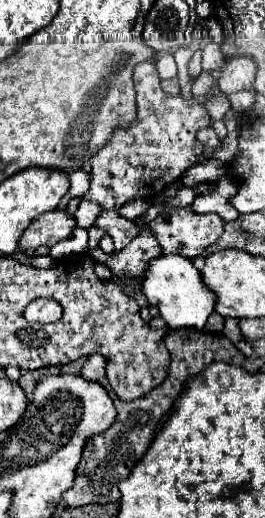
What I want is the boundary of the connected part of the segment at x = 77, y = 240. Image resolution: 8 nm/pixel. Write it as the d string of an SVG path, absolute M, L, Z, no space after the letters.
M76 227L72 237L68 237L50 248L49 255L61 258L72 254L82 254L88 246L88 232L86 229Z

